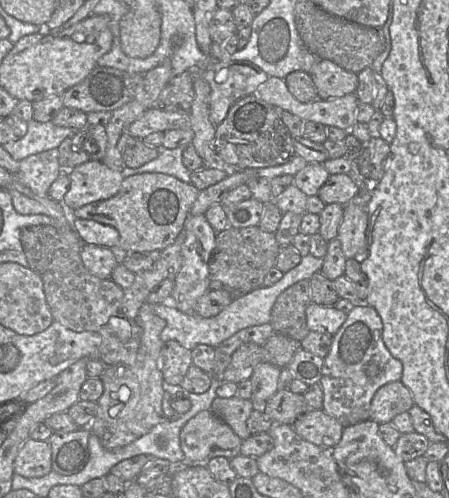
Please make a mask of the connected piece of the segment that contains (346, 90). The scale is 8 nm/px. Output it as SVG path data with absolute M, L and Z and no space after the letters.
M318 60L310 75L322 100L355 94L358 86L357 74L329 60Z

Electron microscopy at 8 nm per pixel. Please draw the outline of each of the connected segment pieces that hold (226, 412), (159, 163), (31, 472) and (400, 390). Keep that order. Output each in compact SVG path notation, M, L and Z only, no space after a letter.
M217 396L212 401L210 410L224 421L241 440L245 440L251 435L247 429L247 419L255 407L251 399Z
M185 147L174 149L160 149L158 156L152 161L138 167L123 167L121 173L124 178L141 173L163 173L174 176L185 183L191 183L189 171L182 162L182 154Z
M29 438L14 461L14 473L25 478L39 478L52 471L52 452L48 441Z
M401 381L387 383L372 399L370 419L378 424L391 423L395 416L409 412L414 404L412 393Z

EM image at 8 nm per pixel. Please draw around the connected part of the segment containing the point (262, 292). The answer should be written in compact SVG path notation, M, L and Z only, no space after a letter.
M311 254L304 256L302 257L301 262L295 268L286 272L283 275L283 277L274 285L270 287L262 286L245 295L233 298L232 301L225 308L223 308L217 315L212 316L212 317L201 317L195 313L184 313L178 310L171 302L165 302L165 303L159 303L159 304L153 305L153 312L159 317L161 317L162 319L164 319L166 322L166 325L160 334L160 338L163 343L169 340L176 340L183 347L189 350L192 350L193 348L195 348L197 345L200 345L200 344L205 344L213 348L216 348L224 340L228 339L239 330L252 327L252 326L270 323L271 310L278 296L284 290L286 290L288 287L292 286L293 284L301 280L310 280L311 277L315 273L321 272L323 263L324 263L324 260L322 258L314 257Z

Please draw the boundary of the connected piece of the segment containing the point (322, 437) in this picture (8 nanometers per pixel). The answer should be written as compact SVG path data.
M308 409L293 425L304 440L324 449L333 449L341 440L343 425L322 409Z

